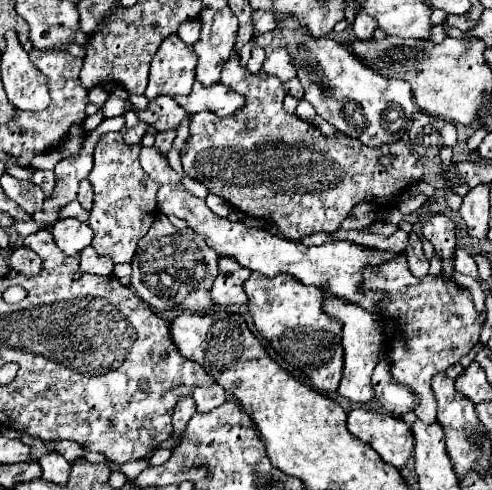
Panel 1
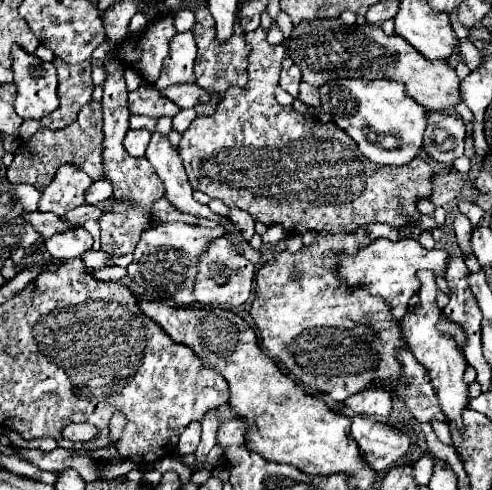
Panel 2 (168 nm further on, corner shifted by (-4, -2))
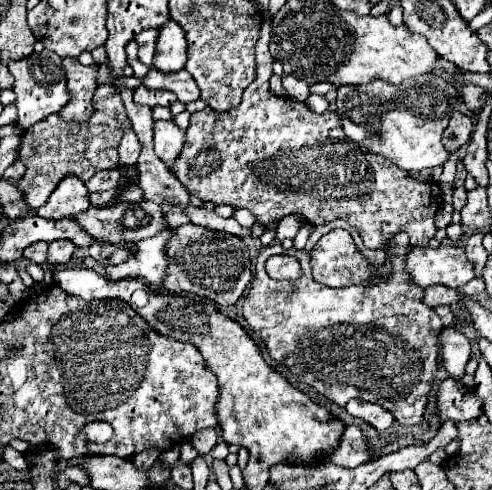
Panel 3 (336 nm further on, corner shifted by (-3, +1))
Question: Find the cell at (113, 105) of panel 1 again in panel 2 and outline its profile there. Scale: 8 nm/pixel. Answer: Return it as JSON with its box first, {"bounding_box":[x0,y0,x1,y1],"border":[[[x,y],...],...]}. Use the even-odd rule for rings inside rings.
{"bounding_box":[129,83,179,117],"border":[[[141,83],[139,89],[129,93],[129,111],[133,115],[147,115],[147,117],[175,117],[179,107],[171,103],[167,97],[163,97],[155,85]]]}

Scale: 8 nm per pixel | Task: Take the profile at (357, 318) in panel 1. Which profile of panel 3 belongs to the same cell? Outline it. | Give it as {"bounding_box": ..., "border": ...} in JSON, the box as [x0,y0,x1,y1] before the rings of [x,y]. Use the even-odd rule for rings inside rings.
{"bounding_box":[346,398,394,430],"border":[[[354,398],[346,404],[346,412],[356,416],[356,418],[366,420],[368,424],[372,424],[378,430],[386,430],[394,422],[394,416],[390,412],[386,412],[382,406],[370,404],[370,402],[364,402],[364,400],[358,400],[358,398]]]}

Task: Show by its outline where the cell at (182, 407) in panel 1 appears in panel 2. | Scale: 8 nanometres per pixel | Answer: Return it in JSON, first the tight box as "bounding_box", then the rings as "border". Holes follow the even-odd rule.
{"bounding_box":[179,423,201,455],"border":[[[191,423],[191,427],[187,427],[179,439],[179,455],[189,455],[195,453],[197,445],[201,441],[201,423]]]}

